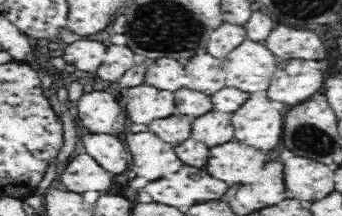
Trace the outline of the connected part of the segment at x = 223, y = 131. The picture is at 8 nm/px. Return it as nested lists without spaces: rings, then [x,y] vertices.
[[[207,112],[199,116],[193,122],[191,138],[207,144],[207,146],[217,146],[233,140],[233,126],[231,126],[232,115],[223,112]]]

